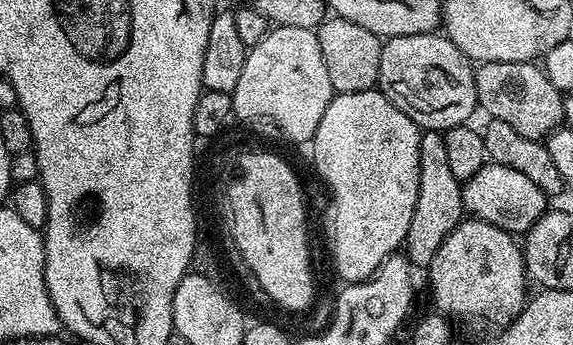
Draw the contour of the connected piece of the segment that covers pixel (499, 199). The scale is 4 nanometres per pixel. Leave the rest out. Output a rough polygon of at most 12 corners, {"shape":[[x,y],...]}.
{"shape":[[489,161],[463,183],[468,216],[519,237],[549,197]]}

